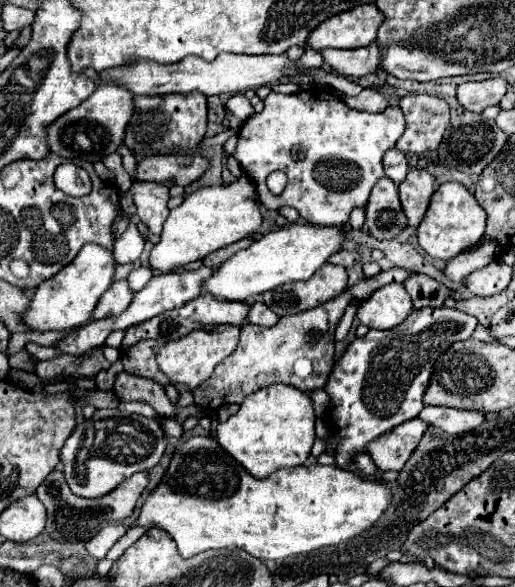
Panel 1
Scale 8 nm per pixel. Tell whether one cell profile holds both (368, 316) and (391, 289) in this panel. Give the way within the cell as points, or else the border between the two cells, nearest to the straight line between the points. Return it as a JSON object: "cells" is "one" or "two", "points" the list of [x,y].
{"cells":"one","points":[[385,311]]}

